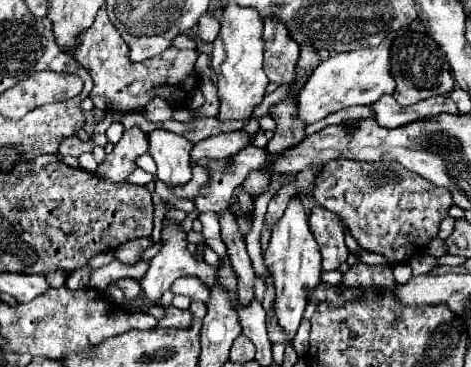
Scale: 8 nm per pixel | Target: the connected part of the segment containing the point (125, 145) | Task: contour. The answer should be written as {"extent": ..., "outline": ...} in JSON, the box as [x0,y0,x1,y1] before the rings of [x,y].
{"extent":[97,127,147,181],"outline":[[[131,127],[123,133],[111,155],[99,163],[97,175],[111,181],[125,181],[125,177],[135,169],[135,159],[143,153],[147,153],[147,135],[139,127]]]}

